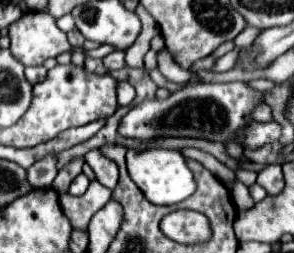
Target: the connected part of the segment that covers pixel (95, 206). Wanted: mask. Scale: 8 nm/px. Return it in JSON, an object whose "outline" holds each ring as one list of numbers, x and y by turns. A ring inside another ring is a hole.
{"outline":[[90,182,88,190,82,196,62,194,60,206,74,228,86,228,90,218,110,200,112,190,106,190,100,182]]}

